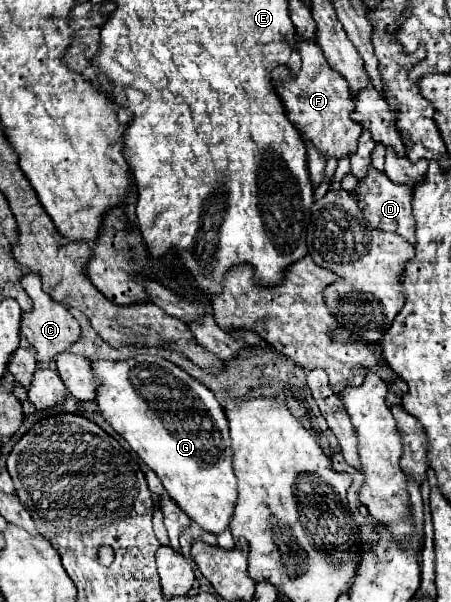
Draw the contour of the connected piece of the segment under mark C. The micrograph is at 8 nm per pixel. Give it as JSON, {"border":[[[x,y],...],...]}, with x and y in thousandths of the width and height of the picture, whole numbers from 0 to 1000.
{"border":[[[60,455],[47,465],[47,475],[64,488],[73,502],[73,515],[51,522],[47,532],[47,575],[51,578],[73,578],[82,585],[86,601],[109,601],[122,598],[131,588],[149,585],[157,571],[166,571],[180,561],[180,542],[175,535],[153,522],[144,505],[118,502],[118,495],[91,482],[91,465],[78,455]]]}

